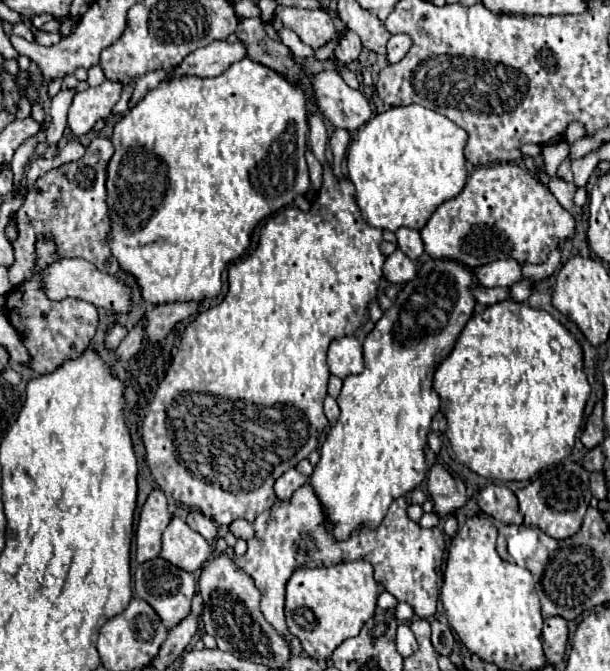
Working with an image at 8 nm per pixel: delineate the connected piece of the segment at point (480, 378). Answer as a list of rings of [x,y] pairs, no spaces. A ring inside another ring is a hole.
[[[506,300],[506,302],[498,302],[494,306],[484,308],[482,312],[474,314],[468,324],[464,326],[464,330],[460,332],[452,352],[438,364],[436,374],[434,374],[434,390],[438,392],[444,412],[446,412],[446,420],[448,420],[448,430],[446,436],[450,440],[452,450],[456,452],[458,460],[462,464],[466,464],[472,472],[490,478],[490,480],[500,480],[500,482],[508,482],[508,480],[528,480],[532,478],[538,470],[560,462],[562,458],[568,458],[572,454],[574,442],[576,442],[576,434],[580,430],[582,424],[582,416],[584,416],[584,404],[588,400],[590,394],[590,384],[584,372],[584,356],[582,356],[582,346],[578,344],[578,340],[570,334],[570,330],[566,330],[556,318],[552,318],[546,310],[538,310],[538,308],[530,308],[526,304],[514,302],[514,300]]]

